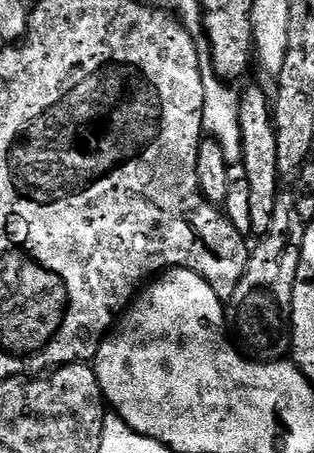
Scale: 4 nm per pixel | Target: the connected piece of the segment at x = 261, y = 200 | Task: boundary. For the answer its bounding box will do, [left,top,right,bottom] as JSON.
[238,89,280,238]

